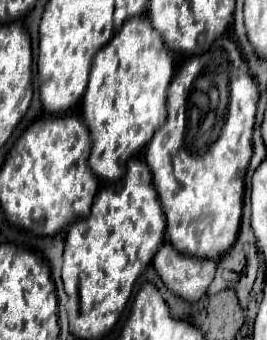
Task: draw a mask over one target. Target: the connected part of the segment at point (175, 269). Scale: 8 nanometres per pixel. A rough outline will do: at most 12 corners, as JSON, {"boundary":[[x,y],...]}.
{"boundary":[[164,243],[152,265],[186,301],[206,295],[216,261]]}

